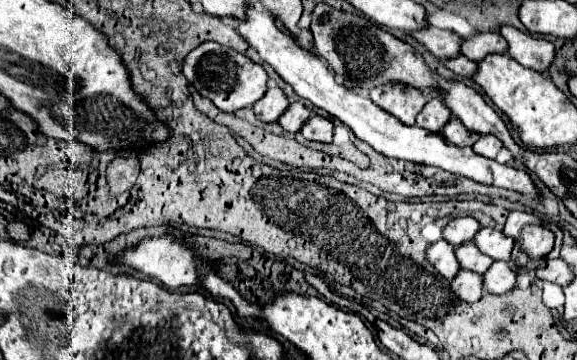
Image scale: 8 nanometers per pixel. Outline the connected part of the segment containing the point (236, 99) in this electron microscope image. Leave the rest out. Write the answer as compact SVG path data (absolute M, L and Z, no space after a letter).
M213 41L199 45L187 55L183 61L183 75L203 97L211 99L225 113L253 107L267 91L267 71L259 63L251 61L231 47L223 47Z

